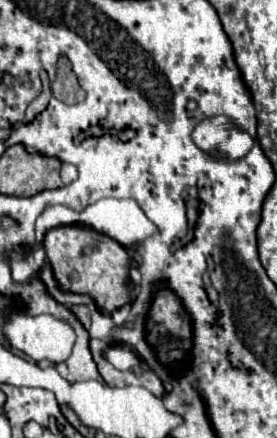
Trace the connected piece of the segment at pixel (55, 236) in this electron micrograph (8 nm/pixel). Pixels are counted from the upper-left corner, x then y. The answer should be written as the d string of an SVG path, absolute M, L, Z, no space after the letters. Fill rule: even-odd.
M62 225L46 233L44 247L54 267L54 277L58 279L64 291L86 293L106 311L116 311L130 301L132 297L132 291L128 285L130 283L130 257L128 257L126 247L120 245L116 239L104 233L98 233L90 227ZM68 273L78 273L78 279L70 279Z

